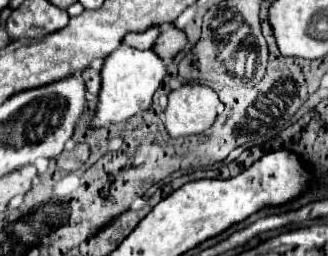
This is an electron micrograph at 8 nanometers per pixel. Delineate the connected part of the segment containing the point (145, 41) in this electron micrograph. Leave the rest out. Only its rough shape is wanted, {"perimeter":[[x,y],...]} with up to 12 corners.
{"perimeter":[[154,26],[140,34],[128,34],[124,44],[148,50],[152,48],[160,28]]}

